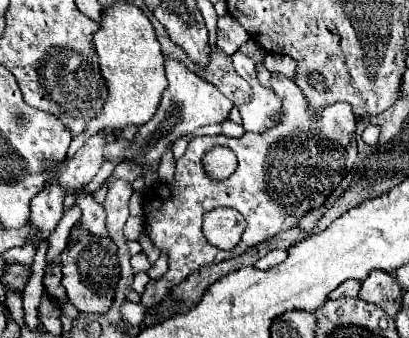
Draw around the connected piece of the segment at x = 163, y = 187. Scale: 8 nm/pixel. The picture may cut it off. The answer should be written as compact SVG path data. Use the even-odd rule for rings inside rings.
M274 72L270 86L284 104L282 120L278 126L270 128L264 134L246 132L242 138L192 138L186 154L176 162L174 184L158 184L154 190L146 192L144 230L148 232L152 242L170 256L168 272L160 280L152 280L146 285L140 299L146 308L160 303L174 284L180 284L192 270L198 270L204 264L234 258L250 246L256 246L258 242L264 242L282 230L298 226L300 218L308 210L326 202L326 198L354 164L358 154L354 140L356 116L350 104L336 102L334 106L322 110L320 118L314 118L302 92L288 76ZM214 146L228 146L238 158L236 172L222 182L210 180L200 160L202 154ZM216 206L236 208L248 222L242 240L230 252L208 244L202 234L202 216Z

